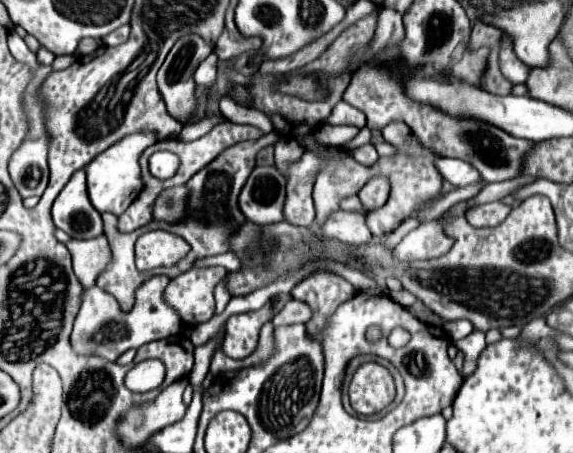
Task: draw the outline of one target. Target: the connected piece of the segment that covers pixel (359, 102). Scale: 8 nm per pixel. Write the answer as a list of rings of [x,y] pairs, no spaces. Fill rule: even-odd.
[[[373,65],[361,67],[353,75],[349,87],[343,93],[343,101],[365,113],[369,129],[383,129],[391,121],[407,123],[425,147],[435,149],[443,157],[457,157],[457,159],[471,163],[483,175],[483,179],[487,183],[517,177],[521,171],[521,157],[533,145],[531,141],[511,137],[493,125],[469,121],[469,119],[453,119],[453,117],[449,117],[449,115],[445,115],[445,113],[441,113],[429,105],[415,103],[405,95],[403,85],[395,75],[381,71]]]

